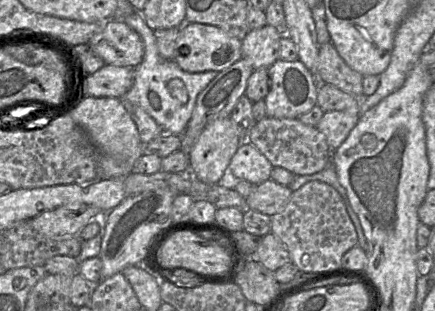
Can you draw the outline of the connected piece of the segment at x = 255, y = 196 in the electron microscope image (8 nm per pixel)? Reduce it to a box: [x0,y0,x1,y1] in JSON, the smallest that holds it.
[246,179,292,217]

